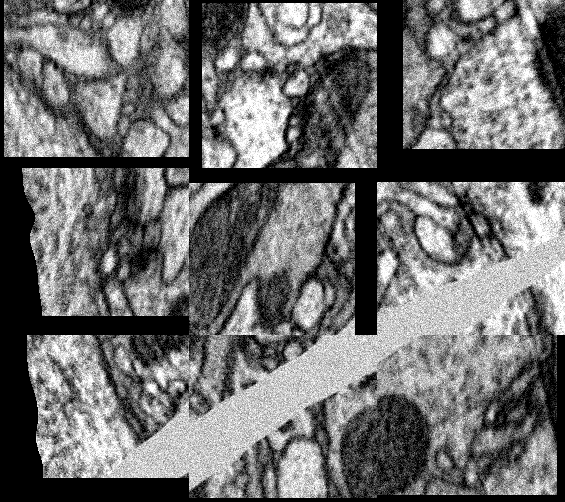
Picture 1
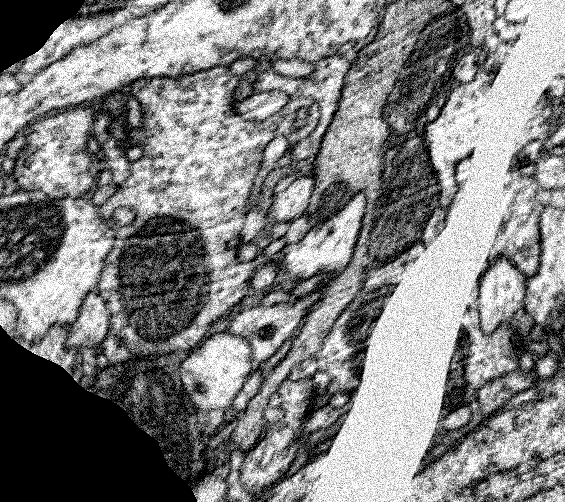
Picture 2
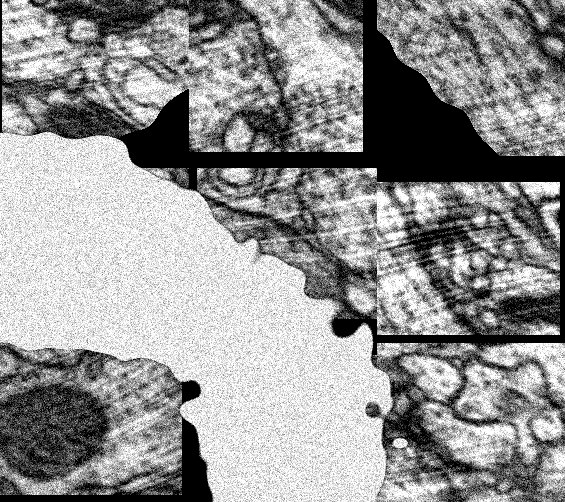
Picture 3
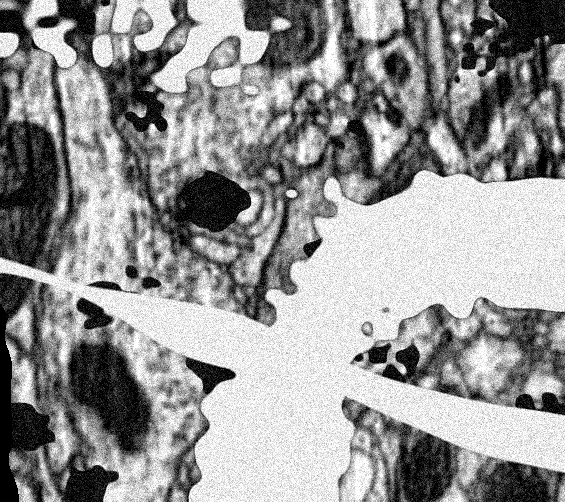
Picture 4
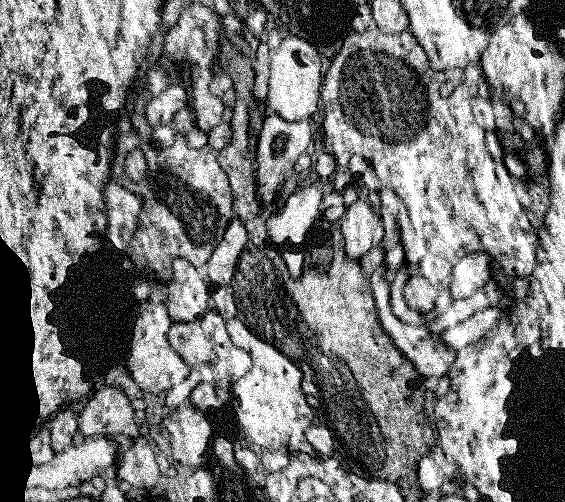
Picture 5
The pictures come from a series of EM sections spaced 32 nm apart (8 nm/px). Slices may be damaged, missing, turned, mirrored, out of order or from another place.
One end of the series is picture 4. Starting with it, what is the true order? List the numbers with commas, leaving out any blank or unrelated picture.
4, 3, 5, 1, 2

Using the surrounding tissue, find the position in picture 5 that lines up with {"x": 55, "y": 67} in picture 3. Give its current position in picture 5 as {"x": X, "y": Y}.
{"x": 272, "y": 439}

